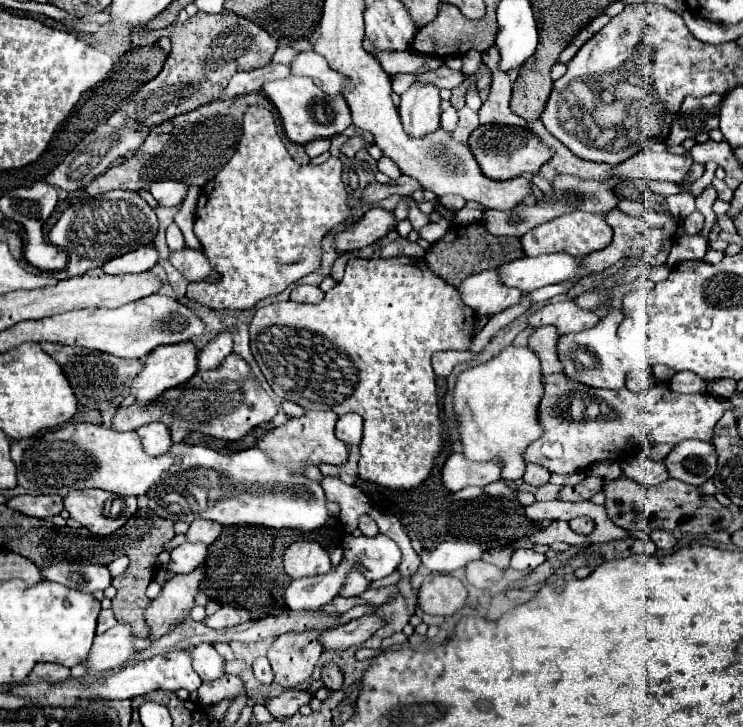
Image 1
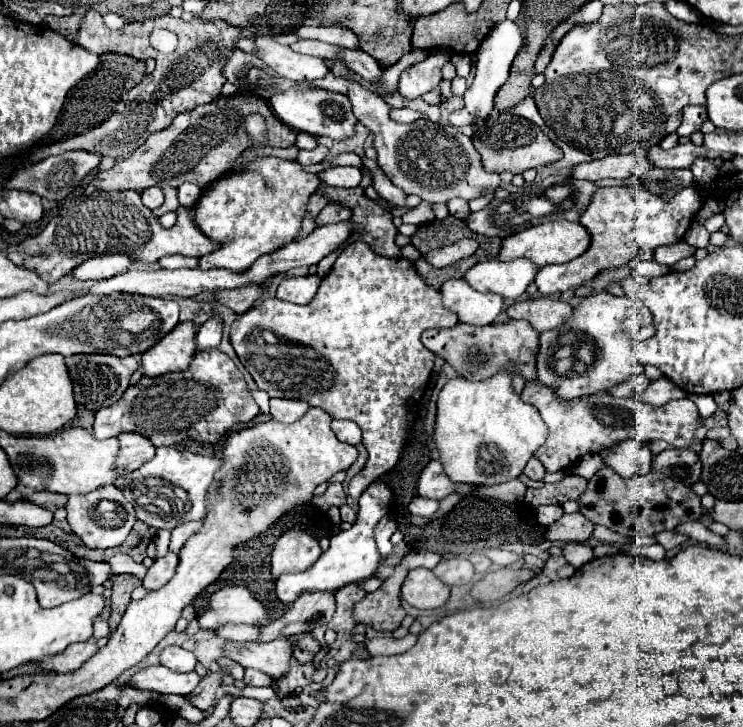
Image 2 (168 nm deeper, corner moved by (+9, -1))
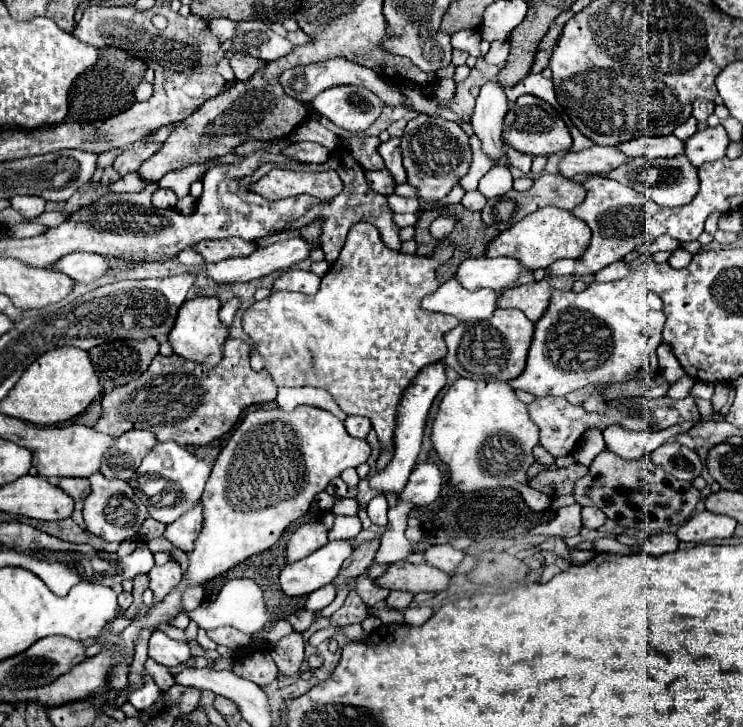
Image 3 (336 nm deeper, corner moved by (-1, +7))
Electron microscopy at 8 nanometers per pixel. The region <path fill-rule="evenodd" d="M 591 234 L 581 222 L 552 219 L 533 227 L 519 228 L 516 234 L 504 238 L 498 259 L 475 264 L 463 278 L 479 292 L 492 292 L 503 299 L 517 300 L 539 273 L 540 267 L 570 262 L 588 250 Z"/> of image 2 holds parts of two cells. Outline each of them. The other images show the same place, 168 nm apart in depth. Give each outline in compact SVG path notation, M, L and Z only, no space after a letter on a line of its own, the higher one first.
M552 219L533 227L519 228L516 234L504 238L498 260L510 261L517 258L529 258L537 266L561 265L570 262L588 250L591 244L591 234L581 222L565 219Z
M529 258L484 260L469 269L463 278L474 290L517 300L536 279L539 270L540 266Z

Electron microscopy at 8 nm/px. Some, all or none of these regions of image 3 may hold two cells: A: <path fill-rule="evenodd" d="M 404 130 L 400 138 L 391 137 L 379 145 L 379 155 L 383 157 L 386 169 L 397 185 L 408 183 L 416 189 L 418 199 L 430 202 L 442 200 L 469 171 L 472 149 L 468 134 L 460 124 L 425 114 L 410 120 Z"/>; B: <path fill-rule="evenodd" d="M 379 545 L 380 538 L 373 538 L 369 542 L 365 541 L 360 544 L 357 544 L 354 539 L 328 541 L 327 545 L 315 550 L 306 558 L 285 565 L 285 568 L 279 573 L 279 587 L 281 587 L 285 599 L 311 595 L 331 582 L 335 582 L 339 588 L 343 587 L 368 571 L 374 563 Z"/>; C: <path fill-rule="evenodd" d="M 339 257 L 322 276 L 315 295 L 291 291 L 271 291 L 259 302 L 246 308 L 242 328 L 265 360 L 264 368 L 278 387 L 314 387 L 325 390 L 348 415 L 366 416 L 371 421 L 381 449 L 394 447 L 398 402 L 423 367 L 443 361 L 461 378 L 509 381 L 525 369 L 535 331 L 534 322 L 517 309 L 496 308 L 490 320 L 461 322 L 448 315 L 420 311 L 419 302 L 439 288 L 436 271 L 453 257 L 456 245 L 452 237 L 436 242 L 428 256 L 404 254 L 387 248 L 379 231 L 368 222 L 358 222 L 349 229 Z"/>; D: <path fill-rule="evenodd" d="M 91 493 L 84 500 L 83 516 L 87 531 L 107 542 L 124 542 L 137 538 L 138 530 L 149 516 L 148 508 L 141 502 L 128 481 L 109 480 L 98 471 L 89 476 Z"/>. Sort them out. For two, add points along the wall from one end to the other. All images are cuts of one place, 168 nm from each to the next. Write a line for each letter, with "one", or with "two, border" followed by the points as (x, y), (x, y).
A: two, border (400, 138), (399, 146), (406, 182)
B: two, border (357, 544), (342, 563), (335, 581)
C: two, border (459, 321), (443, 336), (446, 346), (446, 354), (443, 360)
D: one

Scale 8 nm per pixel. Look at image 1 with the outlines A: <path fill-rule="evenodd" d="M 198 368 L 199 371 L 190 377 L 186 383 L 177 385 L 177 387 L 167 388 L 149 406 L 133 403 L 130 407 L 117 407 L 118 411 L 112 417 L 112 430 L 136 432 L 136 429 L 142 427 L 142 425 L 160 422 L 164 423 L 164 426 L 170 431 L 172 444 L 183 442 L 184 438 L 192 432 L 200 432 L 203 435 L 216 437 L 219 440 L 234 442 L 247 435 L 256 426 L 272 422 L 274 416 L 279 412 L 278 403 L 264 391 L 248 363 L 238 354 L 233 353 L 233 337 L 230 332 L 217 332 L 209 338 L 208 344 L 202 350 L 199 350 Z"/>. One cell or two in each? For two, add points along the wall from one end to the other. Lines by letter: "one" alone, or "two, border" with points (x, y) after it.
A: two, border (232, 353), (230, 352), (213, 369), (199, 370)

